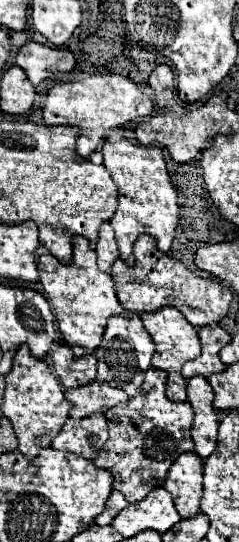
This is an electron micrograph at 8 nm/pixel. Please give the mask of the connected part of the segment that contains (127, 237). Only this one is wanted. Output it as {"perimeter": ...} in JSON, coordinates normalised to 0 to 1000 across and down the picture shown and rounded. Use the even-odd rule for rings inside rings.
{"perimeter":[[[494,256],[494,260],[444,260],[427,271],[427,286],[435,286],[435,308],[460,315],[502,352],[494,386],[477,400],[460,404],[485,430],[502,478],[519,478],[536,489],[561,485],[552,456],[577,434],[594,430],[636,434],[661,448],[661,459],[695,467],[728,441],[753,378],[745,378],[745,356],[711,334],[678,275],[644,268],[594,271],[594,268],[544,264],[536,256]]]}

